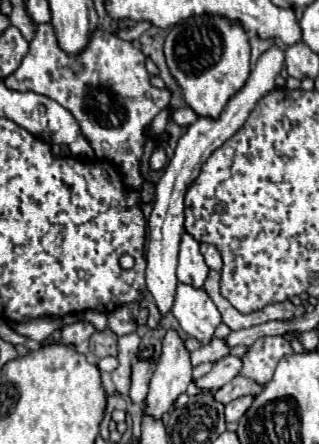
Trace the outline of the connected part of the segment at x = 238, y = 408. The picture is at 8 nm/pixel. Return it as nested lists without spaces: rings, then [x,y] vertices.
[[[242,396],[242,398],[226,404],[226,422],[238,422],[244,416],[244,412],[250,408],[252,400],[254,400],[252,396]]]

